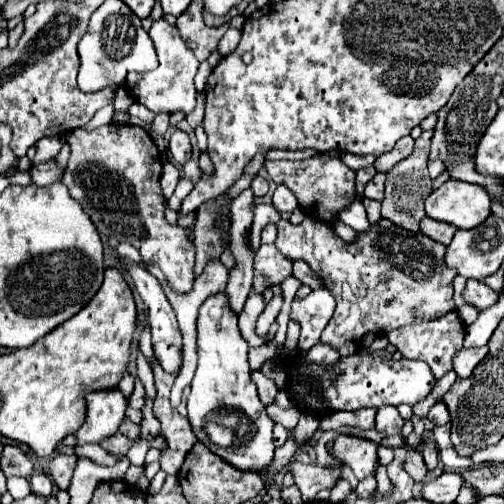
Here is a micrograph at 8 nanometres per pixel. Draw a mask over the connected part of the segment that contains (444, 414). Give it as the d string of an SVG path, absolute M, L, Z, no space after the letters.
M439 401L427 415L427 419L431 419L435 425L445 425L449 421L449 411L447 407L443 405L443 401Z

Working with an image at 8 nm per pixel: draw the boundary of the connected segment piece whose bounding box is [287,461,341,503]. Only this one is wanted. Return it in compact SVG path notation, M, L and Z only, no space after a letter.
M293 461L287 465L289 473L293 475L295 485L299 487L303 501L315 501L315 493L321 489L331 489L335 485L335 481L341 477L341 471L329 471L325 467L319 465L305 465L299 461Z

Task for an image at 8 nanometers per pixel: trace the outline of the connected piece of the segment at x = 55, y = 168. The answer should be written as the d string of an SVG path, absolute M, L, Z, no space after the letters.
M49 159L49 161L43 161L39 165L31 165L31 175L33 175L33 183L35 185L51 185L51 183L57 183L61 181L65 173L65 167L57 165L55 159Z

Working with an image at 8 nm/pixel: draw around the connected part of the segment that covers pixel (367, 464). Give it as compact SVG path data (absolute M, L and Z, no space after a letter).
M337 435L333 455L343 465L349 465L359 481L377 475L379 469L377 443L369 439L355 435Z

